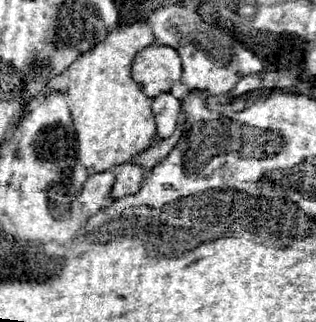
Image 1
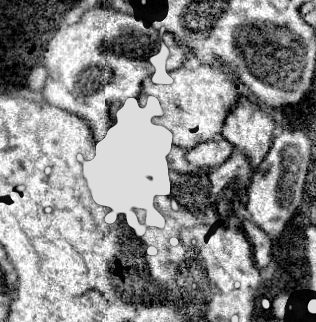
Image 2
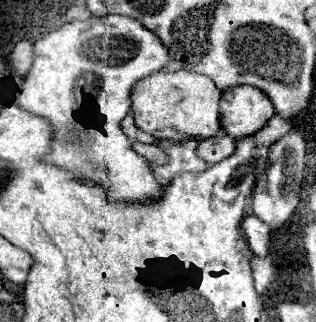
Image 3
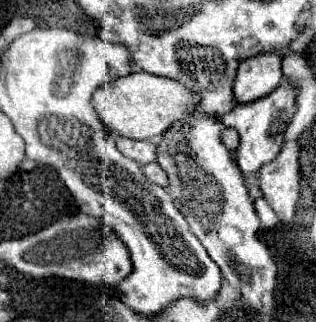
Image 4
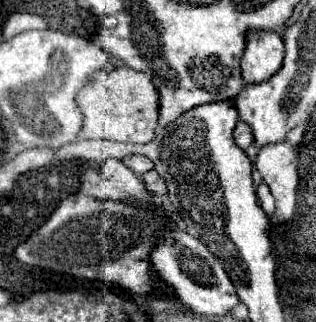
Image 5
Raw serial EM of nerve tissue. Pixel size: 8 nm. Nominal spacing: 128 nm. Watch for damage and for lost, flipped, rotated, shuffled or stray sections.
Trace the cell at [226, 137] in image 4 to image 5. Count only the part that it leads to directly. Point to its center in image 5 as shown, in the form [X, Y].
[243, 136]

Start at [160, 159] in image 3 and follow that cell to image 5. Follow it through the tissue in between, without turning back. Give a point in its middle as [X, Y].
[154, 183]

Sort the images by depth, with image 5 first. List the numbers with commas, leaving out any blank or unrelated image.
5, 4, 3, 2, 1

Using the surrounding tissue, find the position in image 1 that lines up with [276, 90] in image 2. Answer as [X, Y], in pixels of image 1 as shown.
[110, 32]

